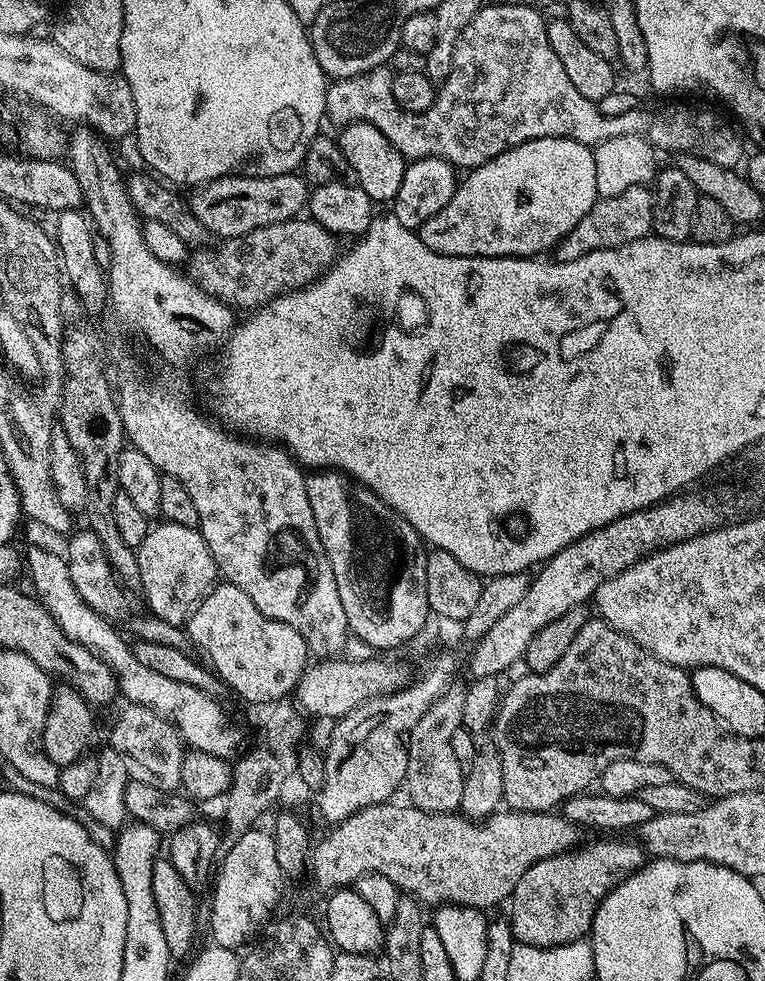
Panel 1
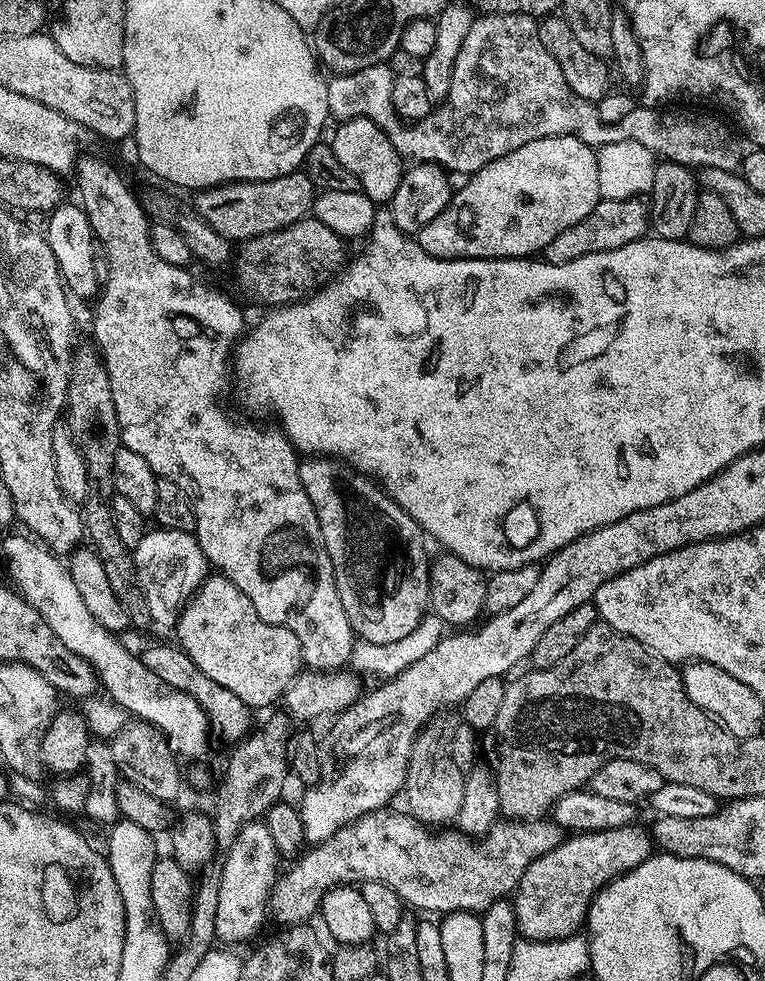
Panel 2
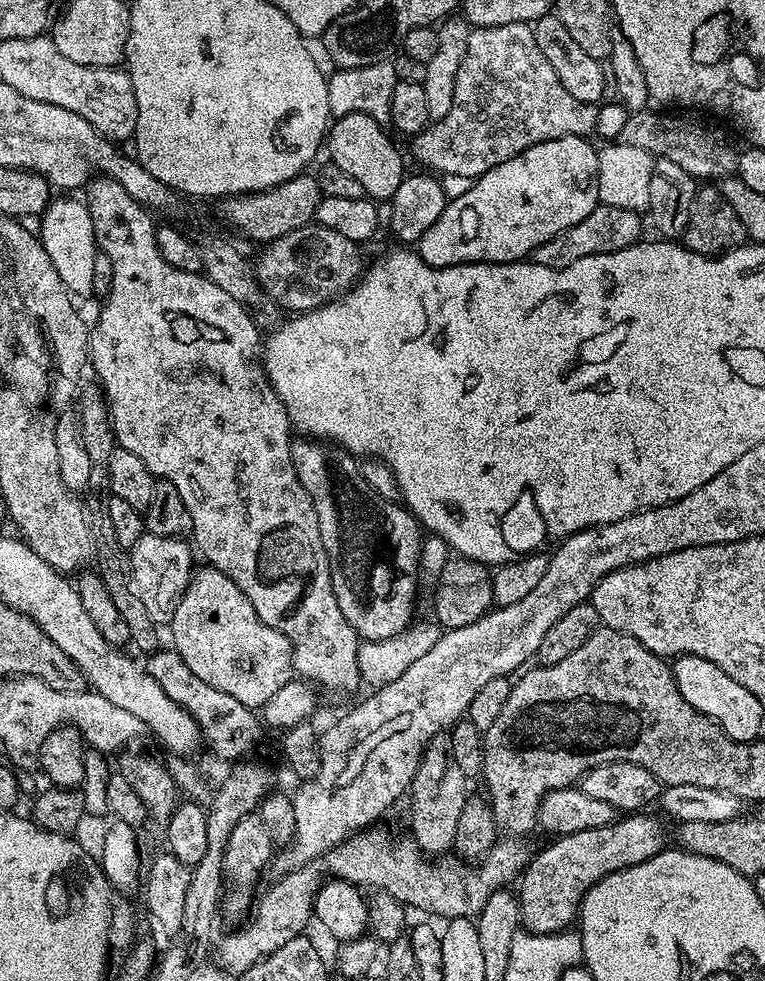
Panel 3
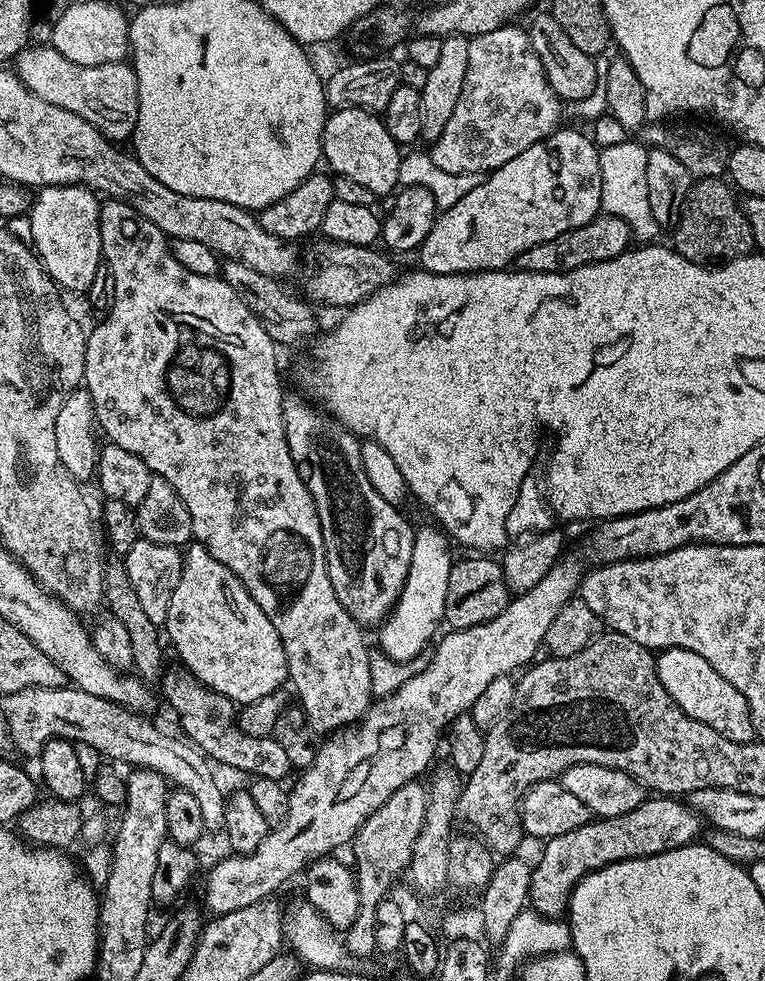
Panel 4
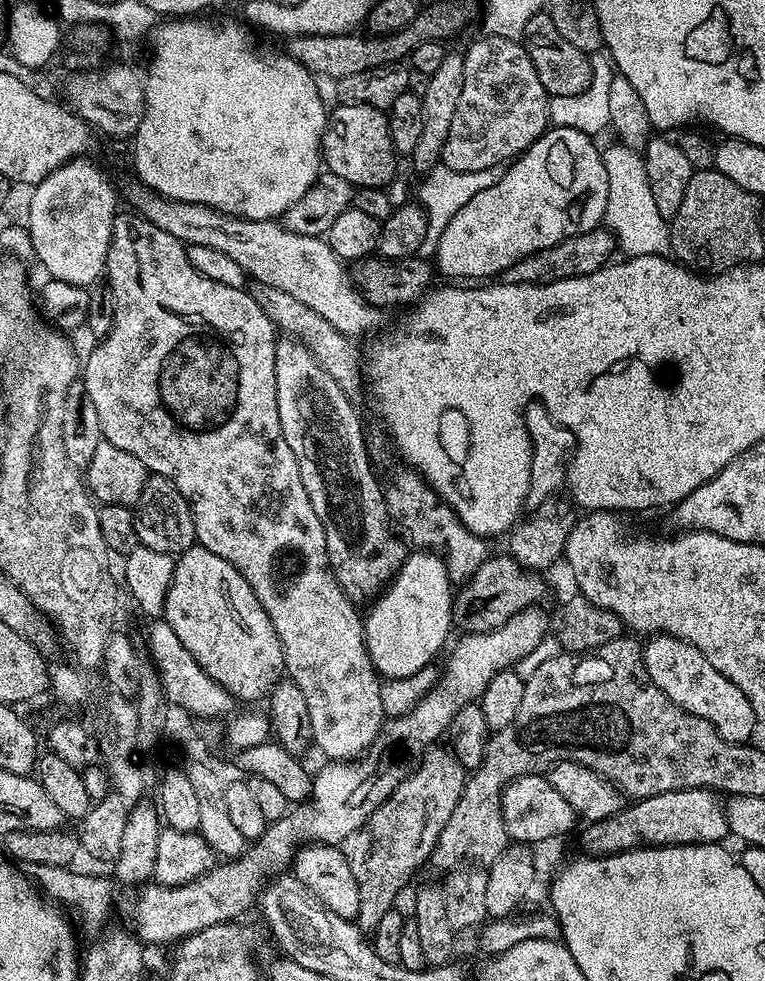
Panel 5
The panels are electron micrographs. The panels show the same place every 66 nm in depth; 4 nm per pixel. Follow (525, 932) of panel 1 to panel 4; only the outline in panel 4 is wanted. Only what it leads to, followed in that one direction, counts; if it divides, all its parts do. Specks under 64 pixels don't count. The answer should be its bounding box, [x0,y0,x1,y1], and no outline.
[528,794,700,918]

